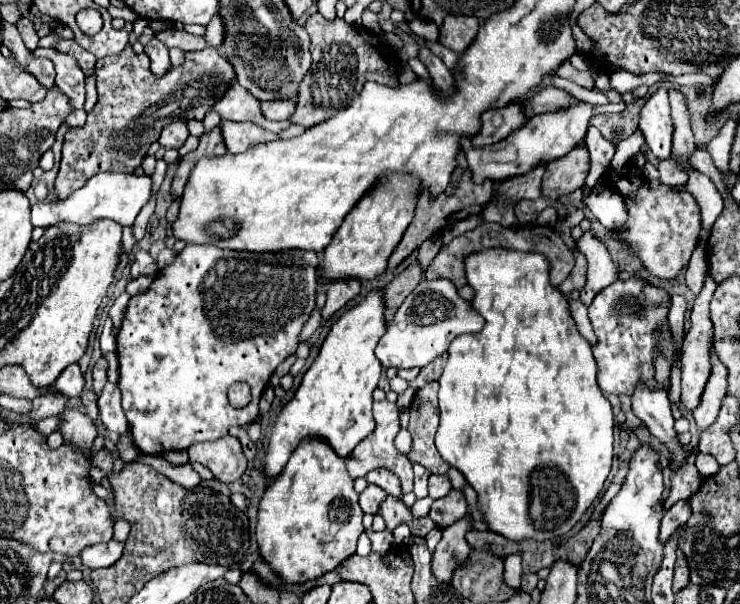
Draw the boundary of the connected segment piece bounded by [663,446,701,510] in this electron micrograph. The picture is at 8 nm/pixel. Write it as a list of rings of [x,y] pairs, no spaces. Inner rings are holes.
[[[697,446],[691,448],[691,460],[683,460],[683,468],[677,468],[671,474],[671,490],[669,490],[669,498],[663,500],[663,508],[669,510],[675,502],[689,498],[691,494],[695,494],[699,490],[699,470],[695,468],[695,458],[697,458]]]

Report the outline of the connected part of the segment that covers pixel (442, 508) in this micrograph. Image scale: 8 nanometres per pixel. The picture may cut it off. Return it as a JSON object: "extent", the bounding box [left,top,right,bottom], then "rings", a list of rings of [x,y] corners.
{"extent":[429,490,467,530],"rings":[[[451,490],[447,496],[433,502],[429,518],[435,522],[439,530],[451,526],[453,522],[461,520],[467,512],[467,502],[461,490]]]}

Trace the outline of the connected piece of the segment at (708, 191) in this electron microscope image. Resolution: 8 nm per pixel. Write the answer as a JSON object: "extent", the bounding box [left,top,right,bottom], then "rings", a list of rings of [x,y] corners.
{"extent":[671,168,723,242],"rings":[[[689,168],[689,182],[685,186],[671,187],[677,191],[687,191],[693,194],[699,202],[699,210],[701,210],[701,232],[699,232],[699,240],[705,242],[709,238],[709,232],[711,232],[711,226],[713,222],[719,218],[721,214],[721,208],[723,208],[723,200],[721,200],[721,194],[717,192],[717,188],[713,186],[713,182],[697,172],[697,170],[691,170]]]}

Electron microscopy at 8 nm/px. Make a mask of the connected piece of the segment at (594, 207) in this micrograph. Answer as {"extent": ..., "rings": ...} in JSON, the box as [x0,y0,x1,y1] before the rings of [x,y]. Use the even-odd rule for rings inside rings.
{"extent":[587,188,627,232],"rings":[[[591,188],[587,200],[587,210],[611,232],[613,228],[619,228],[627,220],[627,210],[623,204],[623,198],[615,190],[595,190]]]}

